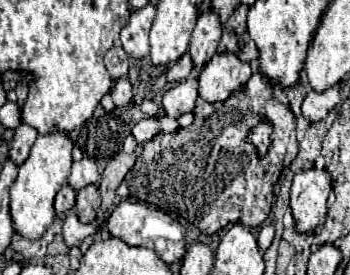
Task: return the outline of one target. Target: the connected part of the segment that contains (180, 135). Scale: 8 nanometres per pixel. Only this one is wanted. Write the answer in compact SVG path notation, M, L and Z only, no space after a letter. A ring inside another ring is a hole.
M253 74L245 88L233 96L229 96L225 102L209 104L201 98L197 98L195 104L195 120L187 128L179 128L175 134L159 134L159 138L153 138L143 144L143 152L139 154L139 160L131 168L131 172L125 176L123 184L117 188L117 194L125 198L137 198L145 204L151 204L163 212L177 214L191 224L195 224L203 234L213 236L227 224L243 224L249 228L261 226L273 204L273 186L279 180L279 174L291 164L291 160L297 158L297 138L295 138L295 118L289 110L289 106L275 100L273 90L265 82L261 74ZM261 118L269 118L275 126L275 132L271 136L271 148L265 158L259 158L255 148L247 144L245 136L251 126L255 126Z

